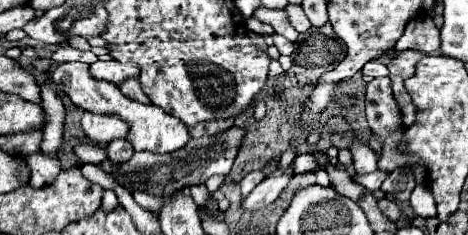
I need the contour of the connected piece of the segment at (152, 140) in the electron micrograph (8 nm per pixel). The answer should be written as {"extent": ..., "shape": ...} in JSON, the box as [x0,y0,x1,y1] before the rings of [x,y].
{"extent":[32,57,190,153],"shape":[[[38,57],[32,61],[32,65],[36,67],[38,73],[46,73],[48,77],[52,77],[52,81],[70,97],[70,101],[84,109],[84,111],[92,111],[92,113],[110,113],[110,115],[118,115],[122,117],[128,125],[130,125],[130,133],[128,133],[128,141],[132,143],[134,151],[150,151],[150,153],[172,153],[176,149],[182,149],[190,135],[188,135],[188,127],[182,125],[180,119],[172,117],[170,113],[166,113],[164,109],[156,107],[156,105],[142,105],[136,103],[128,97],[124,97],[118,89],[118,85],[114,83],[106,83],[106,81],[98,81],[88,73],[88,63],[82,61],[70,61],[70,63],[58,63],[54,59],[46,59],[46,57]]]}

